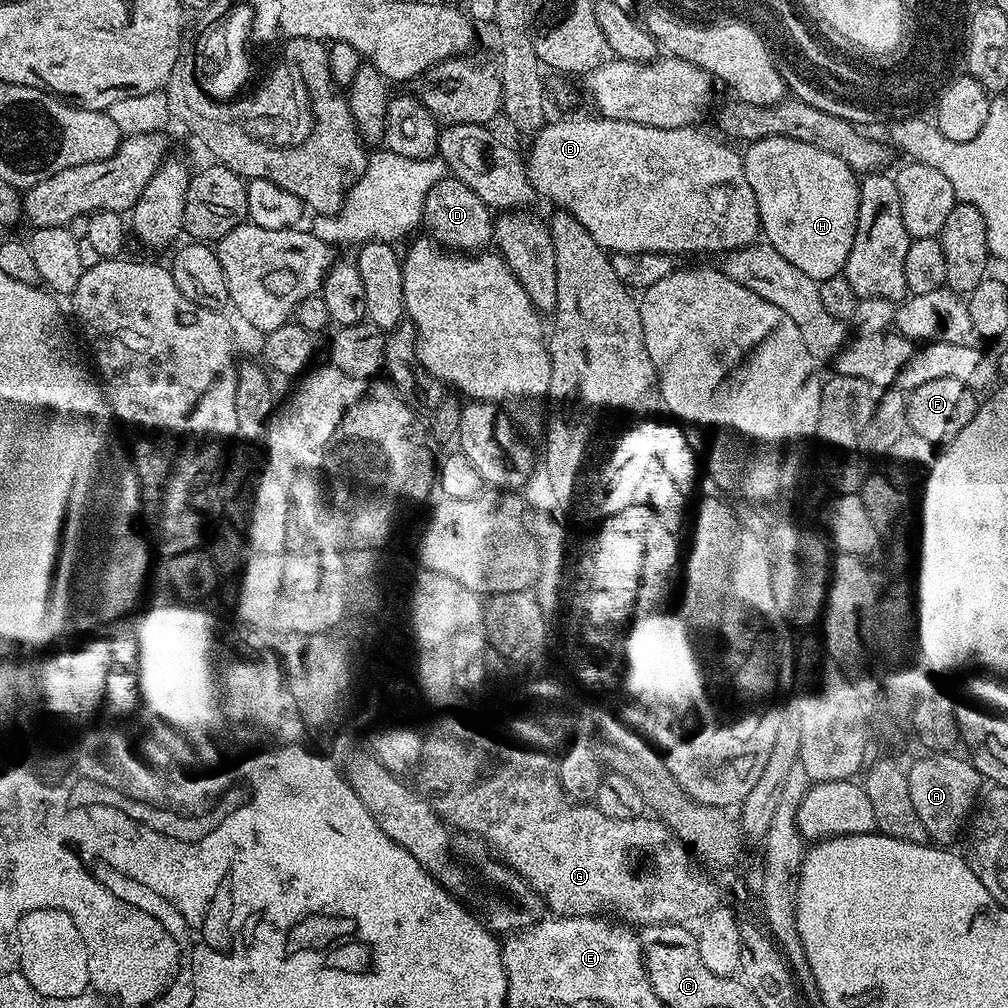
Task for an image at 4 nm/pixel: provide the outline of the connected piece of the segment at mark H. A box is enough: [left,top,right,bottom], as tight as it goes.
[743,136,860,281]

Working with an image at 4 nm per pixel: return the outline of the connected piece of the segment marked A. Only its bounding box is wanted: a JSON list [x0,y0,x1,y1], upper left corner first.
[907,753,984,846]

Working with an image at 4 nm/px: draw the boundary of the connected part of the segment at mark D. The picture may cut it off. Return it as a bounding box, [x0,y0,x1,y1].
[422,174,494,251]

